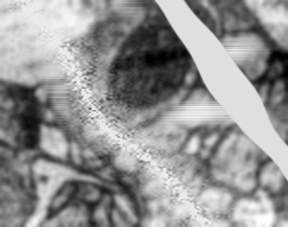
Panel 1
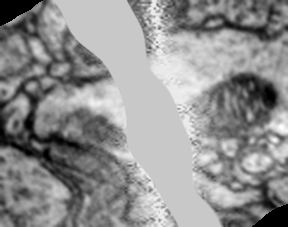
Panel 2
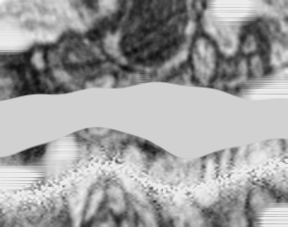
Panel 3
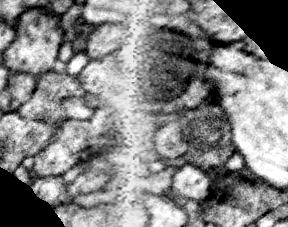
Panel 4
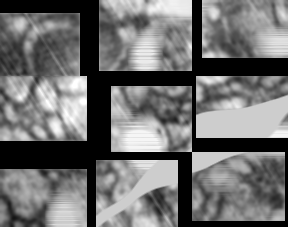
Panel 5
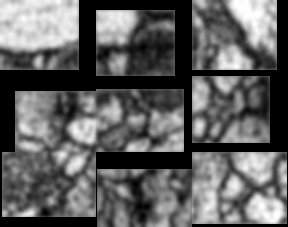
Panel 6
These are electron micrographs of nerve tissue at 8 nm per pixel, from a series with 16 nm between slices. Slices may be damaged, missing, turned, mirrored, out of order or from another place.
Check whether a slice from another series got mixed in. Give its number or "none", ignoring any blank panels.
2

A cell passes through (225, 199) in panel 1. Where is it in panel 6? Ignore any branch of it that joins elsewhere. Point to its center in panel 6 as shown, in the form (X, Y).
(234, 188)

